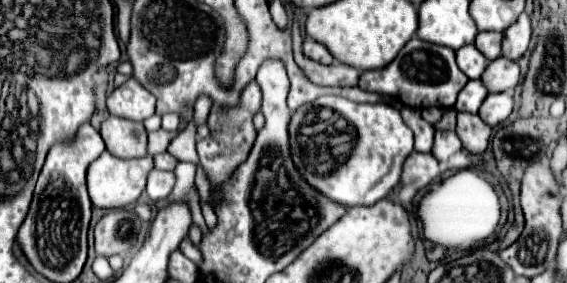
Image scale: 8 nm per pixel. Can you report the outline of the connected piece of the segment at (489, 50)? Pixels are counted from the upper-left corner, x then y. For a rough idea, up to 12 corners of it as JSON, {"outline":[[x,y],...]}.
{"outline":[[478,33],[474,45],[492,61],[502,55],[502,33]]}

